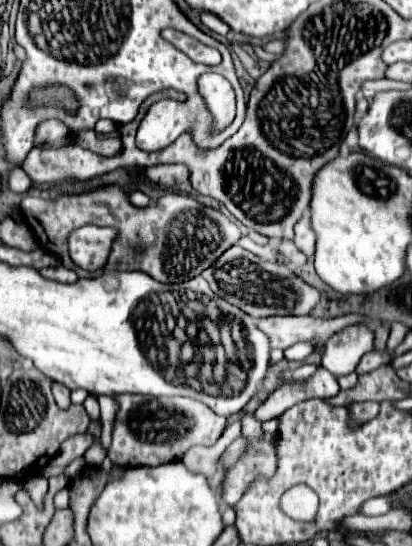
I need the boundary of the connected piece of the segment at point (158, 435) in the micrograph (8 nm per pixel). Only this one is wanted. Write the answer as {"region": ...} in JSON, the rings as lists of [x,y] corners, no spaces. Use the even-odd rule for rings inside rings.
{"region":[[[119,394],[119,412],[107,456],[123,468],[159,466],[181,460],[191,446],[213,446],[225,428],[225,418],[191,398],[155,398],[145,394]]]}

